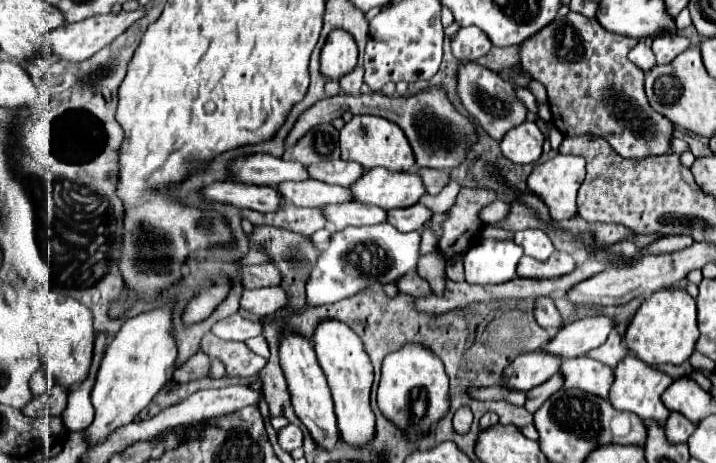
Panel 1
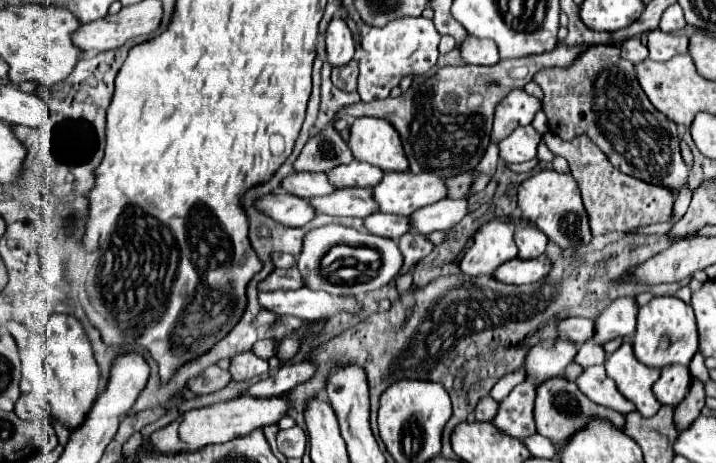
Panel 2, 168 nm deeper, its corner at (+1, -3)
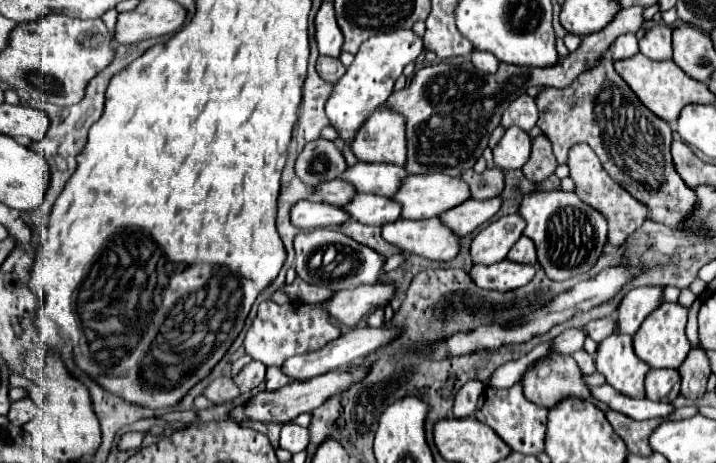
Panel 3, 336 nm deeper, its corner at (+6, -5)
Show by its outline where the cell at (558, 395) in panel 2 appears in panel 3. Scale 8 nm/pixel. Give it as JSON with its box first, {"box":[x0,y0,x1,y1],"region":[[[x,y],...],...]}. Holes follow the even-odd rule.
{"box":[522,357,594,409],"region":[[[542,357],[522,377],[524,395],[528,401],[554,409],[566,397],[580,397],[594,401],[582,381],[582,371],[572,357]]]}

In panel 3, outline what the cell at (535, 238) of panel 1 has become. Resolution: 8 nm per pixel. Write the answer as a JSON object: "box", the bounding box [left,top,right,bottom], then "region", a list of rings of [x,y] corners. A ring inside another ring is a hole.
{"box":[508,237,538,265],"region":[[[520,237],[516,243],[514,243],[514,247],[510,249],[510,253],[508,253],[508,259],[510,261],[518,261],[518,263],[530,263],[530,265],[534,265],[538,259],[536,259],[536,245],[528,239],[528,237]]]}

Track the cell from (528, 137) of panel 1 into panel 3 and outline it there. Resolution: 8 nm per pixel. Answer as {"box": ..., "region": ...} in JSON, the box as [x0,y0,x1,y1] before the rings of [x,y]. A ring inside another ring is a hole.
{"box":[492,127,532,169],"region":[[[518,127],[506,129],[504,137],[496,145],[496,149],[492,151],[496,167],[520,169],[530,157],[530,145],[532,145],[532,139],[528,137],[526,131],[518,129]]]}

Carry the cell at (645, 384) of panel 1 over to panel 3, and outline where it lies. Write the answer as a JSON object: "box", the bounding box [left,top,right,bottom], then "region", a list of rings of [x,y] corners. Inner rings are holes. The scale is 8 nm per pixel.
{"box":[594,333,650,399],"region":[[[612,333],[600,341],[594,361],[598,373],[602,373],[606,383],[616,391],[632,399],[644,397],[644,379],[650,367],[634,355],[630,335]]]}

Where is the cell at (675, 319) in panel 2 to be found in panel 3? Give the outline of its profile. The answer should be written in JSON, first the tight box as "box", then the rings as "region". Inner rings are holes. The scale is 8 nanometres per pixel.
{"box":[634,303,690,369],"region":[[[662,303],[658,309],[654,309],[644,319],[638,333],[634,335],[634,351],[636,351],[636,355],[654,369],[660,369],[660,367],[678,369],[682,365],[682,361],[686,359],[688,351],[690,351],[690,343],[688,343],[686,333],[684,333],[686,319],[688,319],[686,315],[688,315],[688,311],[680,303]]]}

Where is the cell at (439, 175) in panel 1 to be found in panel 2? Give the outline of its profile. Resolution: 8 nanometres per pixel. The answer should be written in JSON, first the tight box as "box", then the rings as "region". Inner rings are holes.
{"box":[445,173,473,199],"region":[[[471,173],[457,175],[457,177],[447,179],[445,183],[447,183],[451,199],[467,199],[469,191],[471,191],[471,185],[473,185],[473,177],[471,177]]]}

